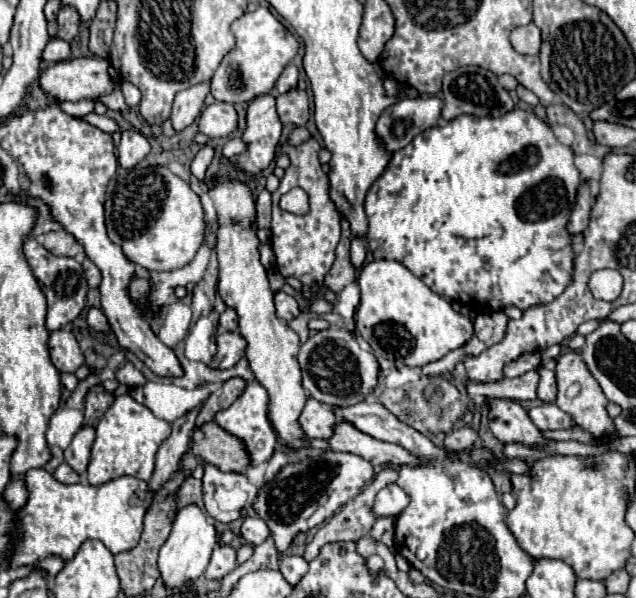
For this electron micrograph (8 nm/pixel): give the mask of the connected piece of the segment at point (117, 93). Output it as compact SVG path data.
M113 78L113 84L115 84L113 92L99 96L99 102L103 102L103 104L105 104L107 108L111 108L111 110L121 110L121 112L123 112L123 110L127 110L127 104L125 104L125 100L123 100L121 84L119 84L117 78Z

